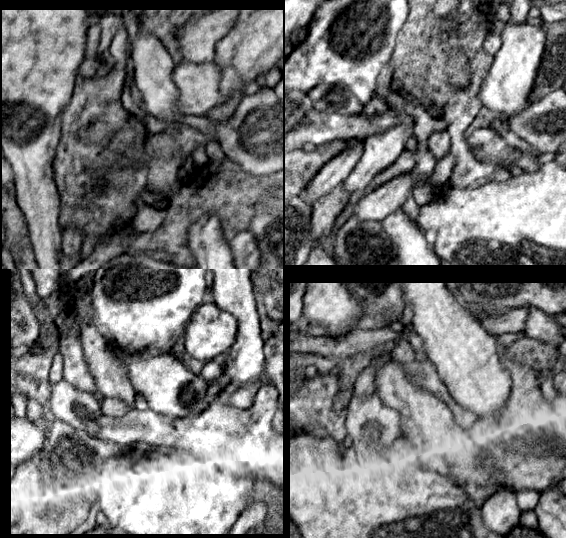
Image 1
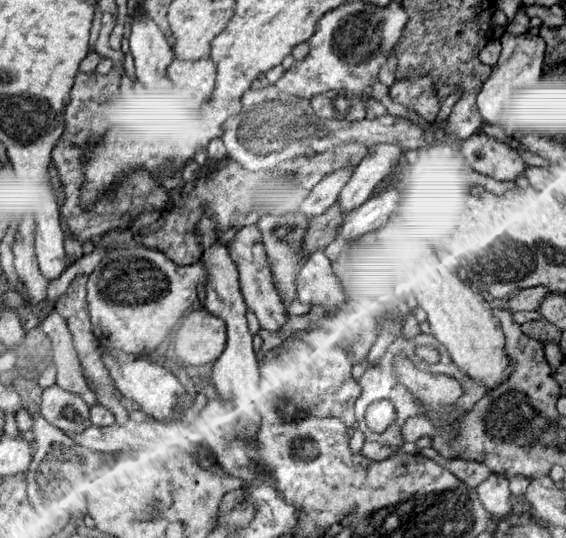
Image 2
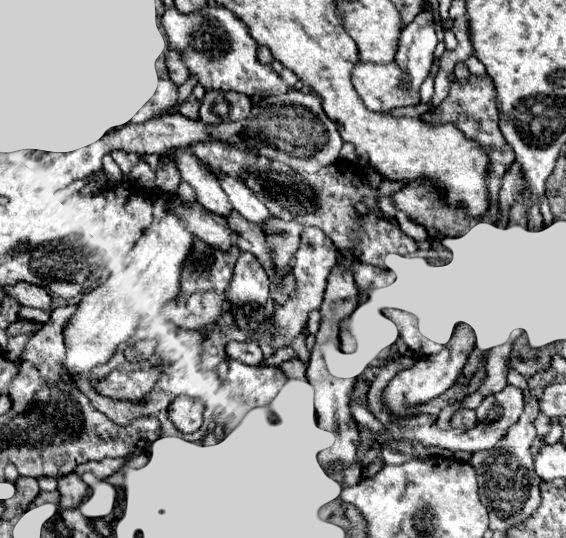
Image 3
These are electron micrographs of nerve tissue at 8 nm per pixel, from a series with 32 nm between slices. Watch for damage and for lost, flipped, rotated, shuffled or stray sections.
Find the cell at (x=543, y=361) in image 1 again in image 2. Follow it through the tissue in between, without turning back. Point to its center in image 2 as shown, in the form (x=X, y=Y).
(x=539, y=330)

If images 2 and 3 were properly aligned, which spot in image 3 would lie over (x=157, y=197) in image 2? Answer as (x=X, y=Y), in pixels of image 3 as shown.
(x=408, y=199)

